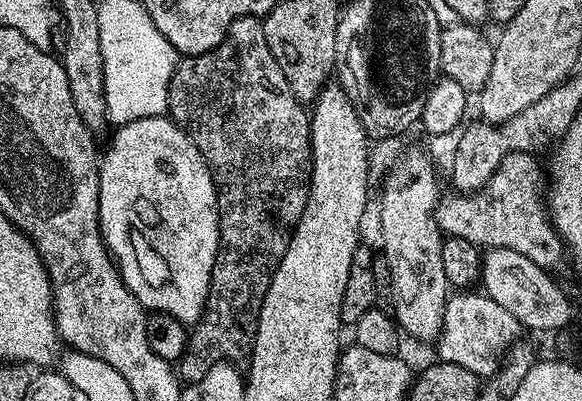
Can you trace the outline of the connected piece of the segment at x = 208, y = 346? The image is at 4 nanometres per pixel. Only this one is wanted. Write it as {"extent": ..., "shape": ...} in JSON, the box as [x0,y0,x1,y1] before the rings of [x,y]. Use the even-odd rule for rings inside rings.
{"extent":[167,16,312,385],"shape":[[[255,16],[238,18],[230,26],[230,30],[224,36],[224,41],[218,46],[214,46],[214,50],[203,52],[197,56],[185,56],[177,63],[168,87],[167,115],[179,128],[185,129],[189,138],[194,142],[194,146],[198,146],[198,150],[211,172],[211,180],[215,184],[219,208],[220,249],[216,251],[216,261],[210,278],[208,297],[204,299],[204,307],[194,324],[196,329],[194,327],[191,329],[188,345],[185,346],[184,353],[180,355],[178,361],[178,375],[185,385],[189,385],[201,380],[206,374],[206,370],[210,370],[210,366],[249,359],[252,345],[256,343],[256,327],[262,310],[262,302],[266,298],[266,290],[274,278],[274,270],[278,270],[278,262],[282,262],[282,258],[290,246],[292,231],[295,230],[296,223],[302,218],[302,210],[305,209],[305,202],[308,200],[306,173],[311,159],[312,126],[309,109],[301,104],[298,98],[294,98],[294,90],[290,90],[290,82],[286,82],[286,74],[282,74],[274,54],[270,54],[270,46],[266,46],[263,23]]]}

